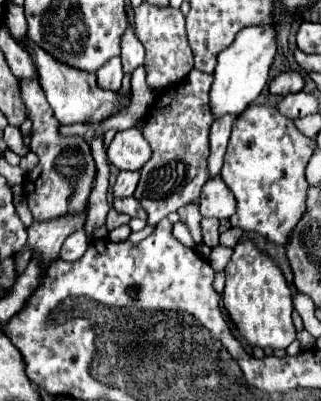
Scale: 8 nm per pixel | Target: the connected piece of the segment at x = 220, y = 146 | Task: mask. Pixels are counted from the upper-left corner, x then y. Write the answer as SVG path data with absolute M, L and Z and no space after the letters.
M222 116L210 128L210 156L208 156L208 174L210 178L218 176L222 170L222 158L226 152L226 142L230 138L230 128L236 116Z

